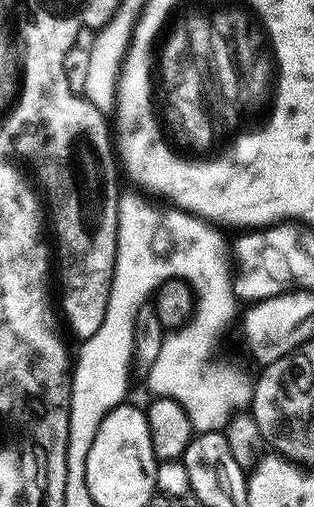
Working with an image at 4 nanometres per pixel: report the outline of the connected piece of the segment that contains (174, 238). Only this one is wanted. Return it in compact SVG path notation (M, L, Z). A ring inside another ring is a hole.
M131 191L121 192L120 202L118 203L118 239L116 240L116 270L112 276L112 286L110 287L110 299L108 300L108 306L106 307L106 319L102 319L102 327L98 327L98 331L94 331L94 335L90 335L90 339L80 341L78 347L80 347L80 354L75 354L74 368L71 370L72 375L72 402L70 403L70 427L68 430L72 433L72 473L76 473L76 481L80 481L80 465L86 465L86 455L90 455L90 443L94 443L94 435L98 435L98 427L102 423L102 419L106 419L106 415L110 415L110 411L114 411L114 407L125 404L126 398L124 397L128 393L128 375L133 374L134 366L132 364L132 348L134 347L134 323L136 322L136 316L140 310L140 306L145 304L155 294L156 288L164 281L169 281L171 277L178 277L181 281L188 282L195 290L196 295L196 310L193 311L192 317L181 329L171 330L165 336L162 343L162 351L158 351L158 359L154 359L154 367L148 372L146 378L146 384L153 390L151 391L158 397L169 397L178 402L186 411L186 415L190 415L190 423L193 430L196 433L214 433L217 431L227 430L229 424L231 424L233 417L237 414L245 412L252 404L252 386L253 382L248 381L248 377L239 369L236 365L223 365L220 361L211 361L211 357L216 353L216 344L220 341L220 336L228 329L228 324L235 319L236 313L232 310L232 305L228 300L233 300L234 297L234 269L230 264L230 245L224 242L224 237L217 226L202 220L201 217L193 217L191 213L184 212L183 209L177 209L175 207L163 207L159 209L156 204L151 200L148 200L145 196L139 195L137 192Z

